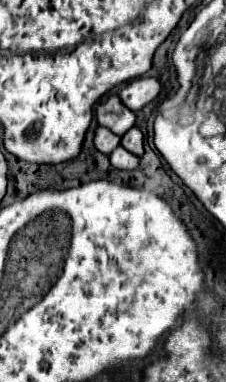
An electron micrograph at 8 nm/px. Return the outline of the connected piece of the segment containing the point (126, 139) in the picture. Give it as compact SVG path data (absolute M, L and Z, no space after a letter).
M132 127L130 131L126 131L122 135L122 147L128 149L130 153L142 157L142 153L144 153L144 149L142 149L142 133L140 133L138 127Z

